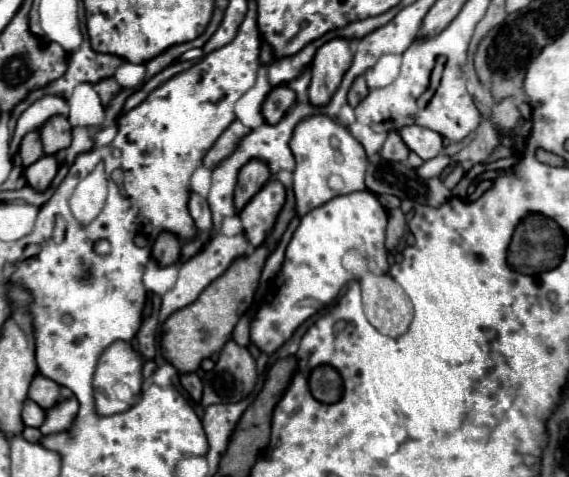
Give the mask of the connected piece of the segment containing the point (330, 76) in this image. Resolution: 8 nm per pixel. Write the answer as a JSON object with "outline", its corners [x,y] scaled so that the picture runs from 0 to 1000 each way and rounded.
{"outline":[[[585,80],[557,105],[547,130],[550,164],[543,180],[543,214],[550,222],[568,222],[582,210],[617,130],[620,109],[610,80]]]}

